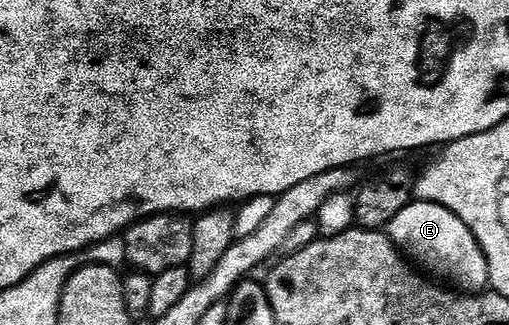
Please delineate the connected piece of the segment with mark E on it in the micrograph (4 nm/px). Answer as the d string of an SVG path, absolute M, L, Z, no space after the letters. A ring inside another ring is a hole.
M414 199L391 219L387 236L414 266L458 290L481 291L489 285L489 264L471 227L447 207Z

